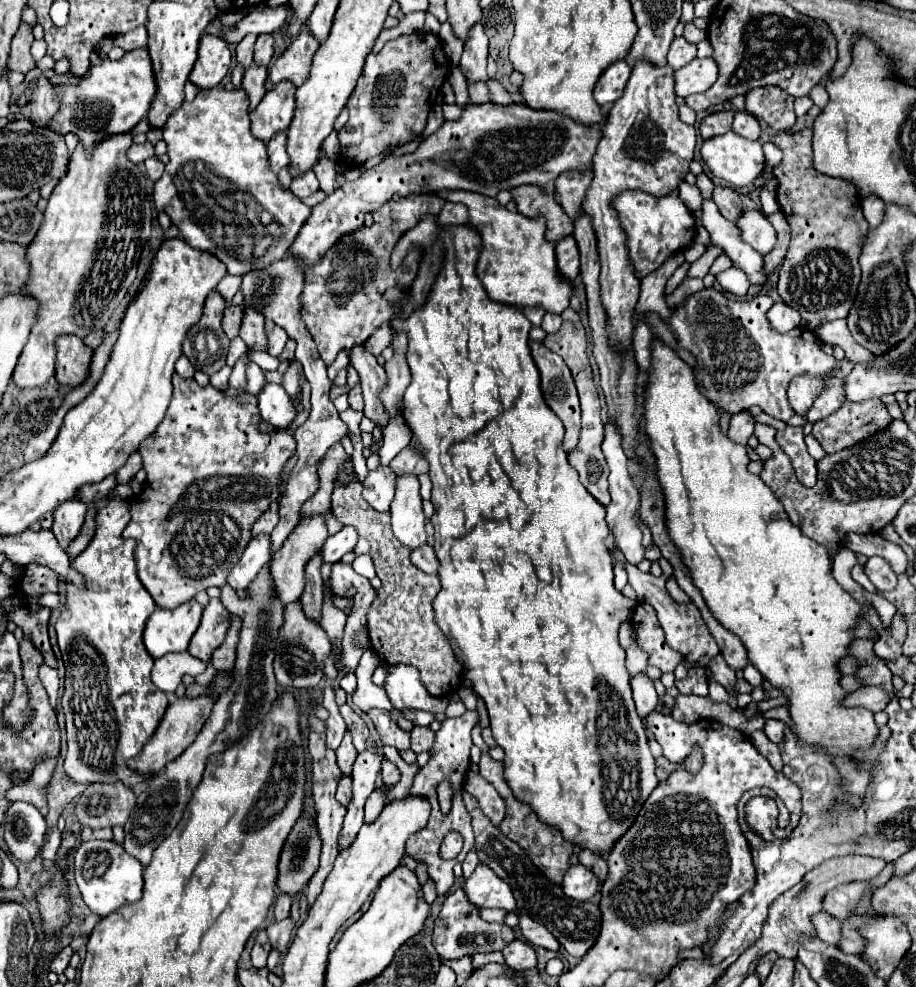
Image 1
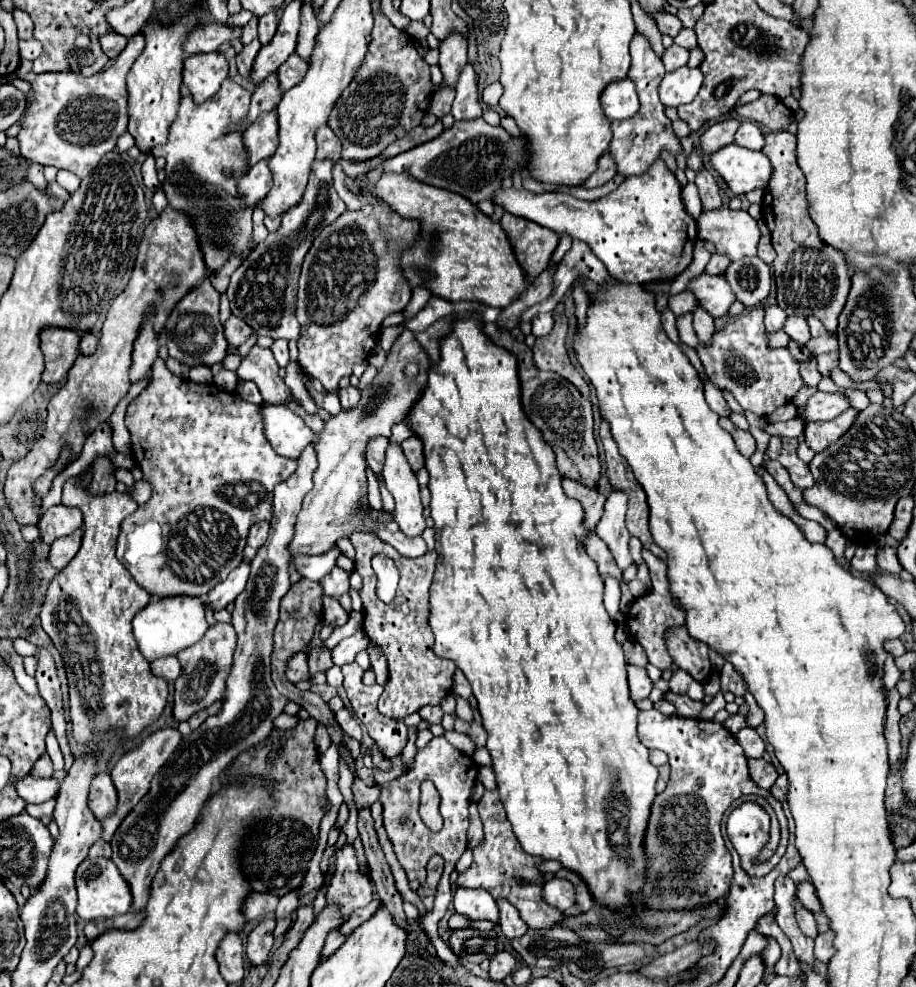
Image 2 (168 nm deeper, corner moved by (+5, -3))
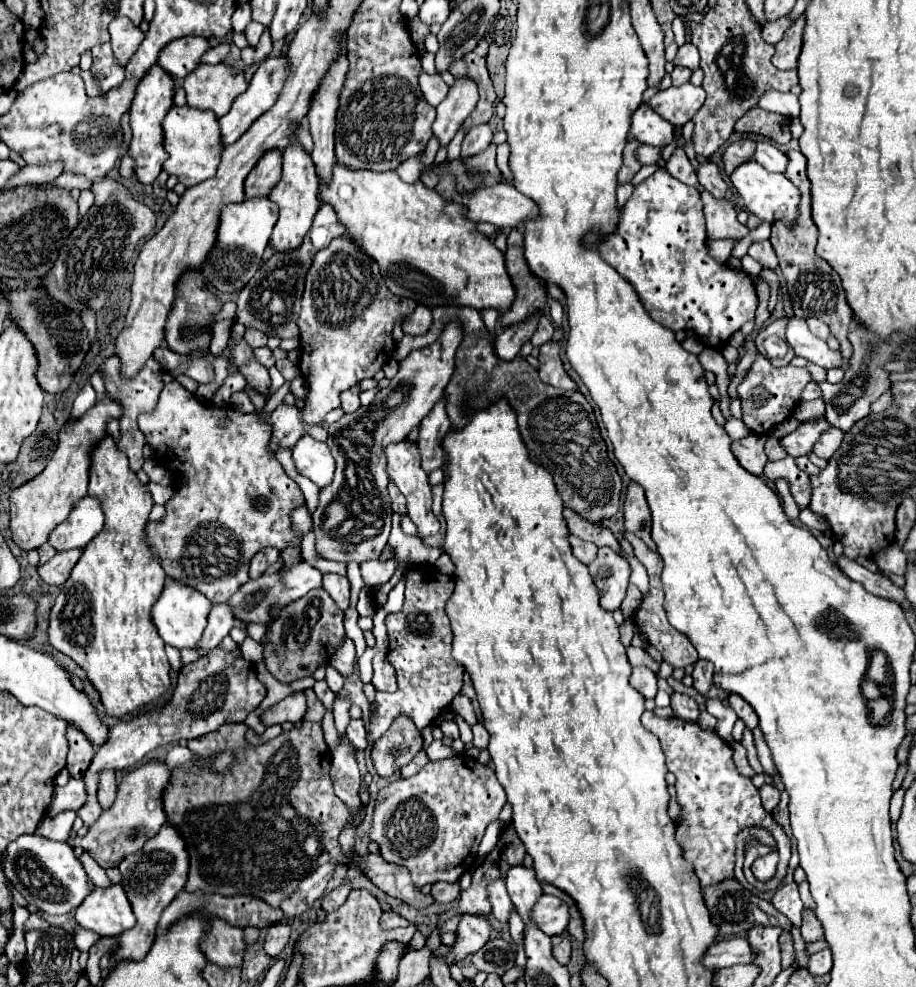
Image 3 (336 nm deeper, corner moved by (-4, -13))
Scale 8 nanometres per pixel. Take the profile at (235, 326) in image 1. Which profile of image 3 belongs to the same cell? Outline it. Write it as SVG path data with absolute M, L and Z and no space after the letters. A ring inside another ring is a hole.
M246 329L244 341L254 349L254 347L264 347L266 341L268 341L268 337L266 337L266 333L260 333L258 329Z

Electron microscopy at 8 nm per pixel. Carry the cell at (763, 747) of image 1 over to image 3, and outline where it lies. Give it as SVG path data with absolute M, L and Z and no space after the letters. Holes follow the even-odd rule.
M764 783L760 787L760 797L762 797L762 805L766 811L772 811L776 805L778 805L778 799L780 799L780 791L770 783Z

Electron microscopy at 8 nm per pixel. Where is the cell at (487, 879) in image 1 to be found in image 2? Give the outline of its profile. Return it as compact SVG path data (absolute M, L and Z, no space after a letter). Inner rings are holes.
M459 887L455 891L453 905L455 905L455 911L459 915L465 915L471 921L477 921L477 919L487 919L491 923L497 923L499 921L495 899L487 891L461 889Z

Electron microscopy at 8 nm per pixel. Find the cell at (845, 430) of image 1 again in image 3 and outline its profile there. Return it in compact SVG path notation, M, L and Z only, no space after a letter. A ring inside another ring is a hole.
M828 429L820 439L818 439L818 443L814 445L814 453L818 455L818 457L822 457L822 459L830 459L834 453L836 453L836 449L840 447L840 443L842 443L842 439L844 439L844 431L840 431L840 429Z

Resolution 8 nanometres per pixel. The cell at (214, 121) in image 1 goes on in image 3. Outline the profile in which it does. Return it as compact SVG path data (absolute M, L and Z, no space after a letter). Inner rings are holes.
M172 107L164 119L164 147L170 155L164 161L164 171L176 175L178 181L186 187L214 177L224 147L216 113L200 111L194 107Z

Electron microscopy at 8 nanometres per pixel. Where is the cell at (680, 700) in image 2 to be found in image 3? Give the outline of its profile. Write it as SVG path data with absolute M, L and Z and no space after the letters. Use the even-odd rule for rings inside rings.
M672 693L672 703L670 707L674 709L674 715L684 719L684 721L698 721L698 715L700 715L700 709L698 709L698 703L684 695L684 693Z

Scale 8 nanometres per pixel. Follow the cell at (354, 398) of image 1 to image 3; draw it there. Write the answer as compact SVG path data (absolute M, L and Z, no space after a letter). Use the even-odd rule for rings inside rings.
M352 387L352 389L342 393L342 409L344 409L344 413L354 413L360 407L360 397L358 395L360 395L358 387Z

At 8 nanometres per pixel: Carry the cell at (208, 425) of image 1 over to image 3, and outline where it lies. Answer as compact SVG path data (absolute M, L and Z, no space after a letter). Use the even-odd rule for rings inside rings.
M172 379L164 385L156 409L138 417L138 427L144 433L146 443L154 449L158 463L166 471L178 471L184 481L164 505L164 519L146 525L148 547L166 575L172 579L184 579L212 603L224 603L250 579L248 565L258 551L268 545L282 551L296 543L296 535L290 529L290 511L304 503L304 495L298 483L286 475L284 467L270 451L272 429L268 423L260 421L256 413L240 413L234 405L202 401Z

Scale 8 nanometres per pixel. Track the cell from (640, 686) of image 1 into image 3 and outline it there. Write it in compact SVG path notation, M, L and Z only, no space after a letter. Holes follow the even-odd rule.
M634 667L630 675L630 683L646 697L654 699L656 697L656 673L650 671L648 667Z

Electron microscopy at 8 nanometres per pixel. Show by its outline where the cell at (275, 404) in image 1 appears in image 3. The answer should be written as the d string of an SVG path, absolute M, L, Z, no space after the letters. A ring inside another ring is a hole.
M304 435L292 447L292 459L300 475L312 479L318 487L326 487L334 477L334 457L326 443Z

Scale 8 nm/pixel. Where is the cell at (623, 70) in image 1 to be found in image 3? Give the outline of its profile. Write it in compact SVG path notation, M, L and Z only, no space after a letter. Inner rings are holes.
M642 103L630 117L630 135L640 143L664 147L674 137L674 127L664 121L648 103Z

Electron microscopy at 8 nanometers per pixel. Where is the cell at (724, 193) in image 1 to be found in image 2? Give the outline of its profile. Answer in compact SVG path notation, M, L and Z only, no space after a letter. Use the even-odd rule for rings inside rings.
M705 167L699 169L699 173L695 177L695 183L699 187L699 195L701 195L701 201L703 201L703 209L721 207L721 195L719 195L717 181L715 181L715 177Z

